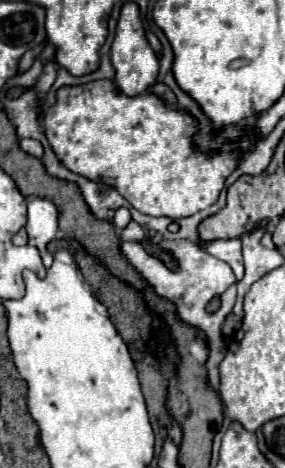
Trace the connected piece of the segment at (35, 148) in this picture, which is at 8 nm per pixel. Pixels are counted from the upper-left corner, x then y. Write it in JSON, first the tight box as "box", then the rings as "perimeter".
{"box":[21,138,43,158],"perimeter":[[[33,138],[21,140],[21,148],[23,148],[27,154],[31,154],[31,156],[37,156],[37,158],[43,156],[43,146],[41,146],[39,140],[33,140]]]}

